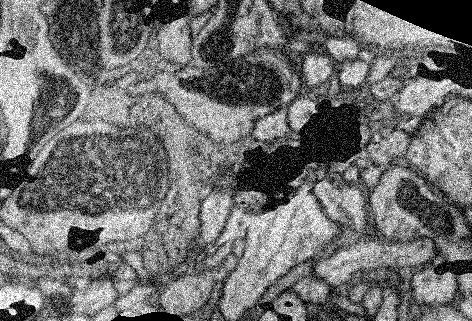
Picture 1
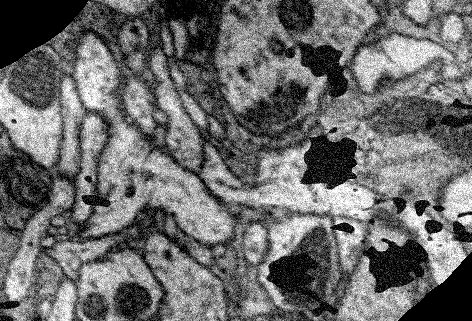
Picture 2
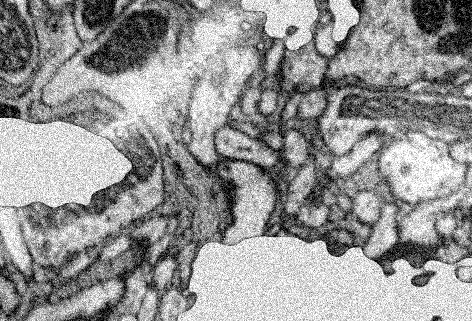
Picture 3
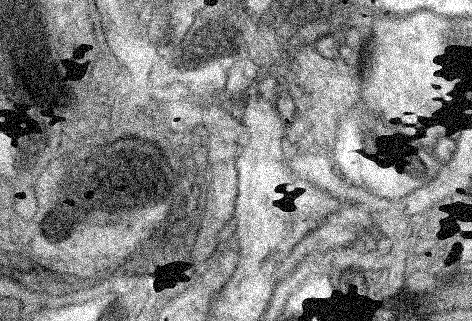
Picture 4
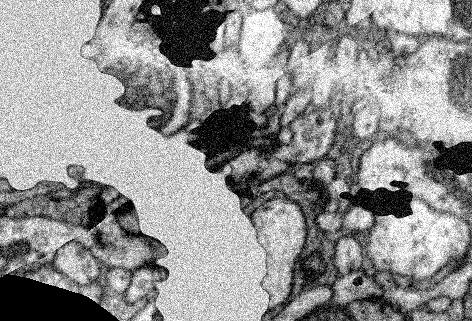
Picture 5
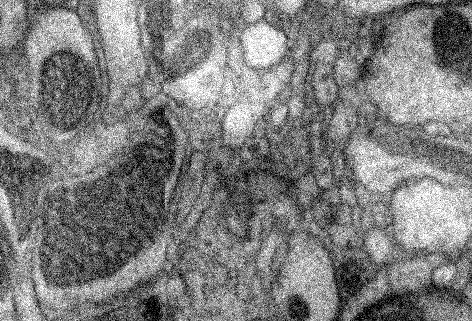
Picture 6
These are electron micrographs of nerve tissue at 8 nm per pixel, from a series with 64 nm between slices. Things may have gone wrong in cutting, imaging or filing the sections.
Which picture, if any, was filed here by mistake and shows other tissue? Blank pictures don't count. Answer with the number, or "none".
none

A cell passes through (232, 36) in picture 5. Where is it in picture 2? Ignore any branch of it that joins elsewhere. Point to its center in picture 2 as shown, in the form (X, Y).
(255, 246)

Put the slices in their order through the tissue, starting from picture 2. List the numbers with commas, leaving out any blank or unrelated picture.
2, 4, 1, 3, 6, 5

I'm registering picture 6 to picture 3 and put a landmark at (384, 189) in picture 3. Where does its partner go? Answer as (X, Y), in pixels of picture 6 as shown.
(395, 229)

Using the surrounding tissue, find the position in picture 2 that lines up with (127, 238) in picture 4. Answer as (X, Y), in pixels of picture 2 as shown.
(233, 58)

